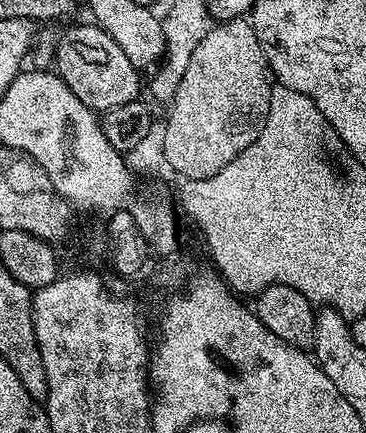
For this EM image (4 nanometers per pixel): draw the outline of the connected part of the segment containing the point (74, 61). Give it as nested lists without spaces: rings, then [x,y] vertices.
[[[93,22],[78,24],[59,38],[56,71],[68,90],[72,90],[72,94],[76,94],[76,98],[80,98],[84,106],[93,108],[98,114],[112,110],[112,106],[124,106],[124,102],[132,102],[140,96],[139,69],[135,68],[128,54],[124,54],[124,50],[116,46],[112,34]]]

